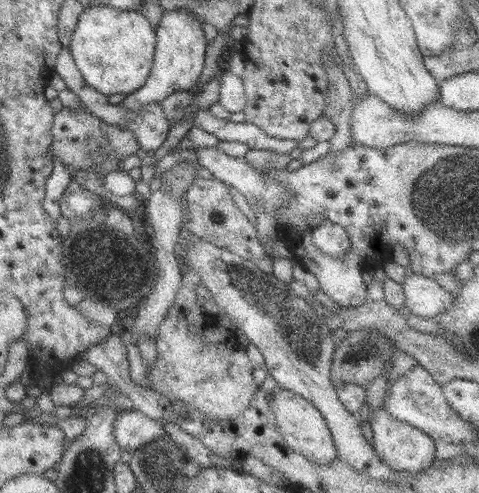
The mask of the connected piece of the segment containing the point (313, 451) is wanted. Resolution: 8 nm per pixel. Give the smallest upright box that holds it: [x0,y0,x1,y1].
[267,386,337,465]

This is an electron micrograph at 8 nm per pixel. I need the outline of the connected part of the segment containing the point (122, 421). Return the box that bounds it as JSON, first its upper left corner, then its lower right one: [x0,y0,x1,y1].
[113,408,169,453]

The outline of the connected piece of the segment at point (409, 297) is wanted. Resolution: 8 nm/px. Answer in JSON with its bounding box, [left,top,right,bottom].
[401,274,453,318]

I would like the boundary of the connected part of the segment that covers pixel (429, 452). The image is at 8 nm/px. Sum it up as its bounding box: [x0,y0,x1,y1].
[368,406,436,473]

